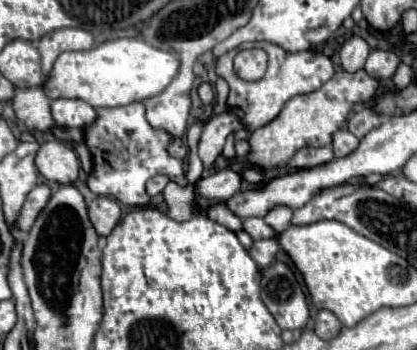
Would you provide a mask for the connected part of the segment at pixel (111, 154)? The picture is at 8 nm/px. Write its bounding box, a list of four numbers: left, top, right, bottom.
[85,103,187,207]

